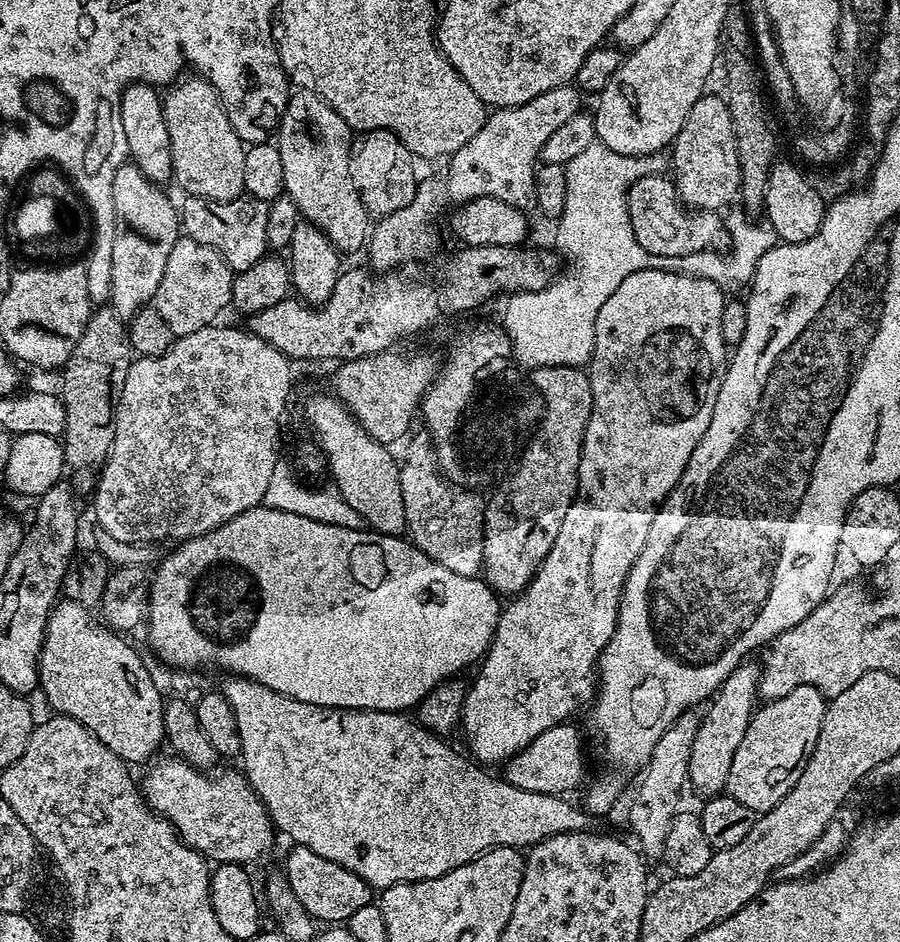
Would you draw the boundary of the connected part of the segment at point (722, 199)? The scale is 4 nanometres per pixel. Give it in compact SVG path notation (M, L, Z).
M705 94L698 102L694 102L694 110L686 118L682 130L670 145L672 160L676 163L674 183L681 200L687 207L702 212L720 212L740 194L740 159L738 158L738 142L734 134L734 122L730 118L727 99L723 95Z

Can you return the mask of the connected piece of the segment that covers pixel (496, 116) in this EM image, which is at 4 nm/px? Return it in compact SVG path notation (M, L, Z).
M563 84L554 90L546 90L546 94L534 98L522 106L510 106L509 108L489 111L482 130L478 130L478 134L474 134L474 138L470 138L470 142L466 142L466 146L462 146L462 150L458 150L447 161L448 181L444 184L445 197L431 192L426 186L420 186L416 196L408 200L408 212L400 209L400 216L391 213L388 216L379 217L378 223L380 225L377 228L375 225L371 229L370 239L366 244L368 260L373 264L371 267L376 270L392 270L395 269L392 268L395 264L400 264L403 260L412 260L415 256L430 255L440 244L440 236L436 233L432 220L439 218L440 211L447 206L448 200L452 206L463 206L469 200L478 200L489 196L490 198L498 198L515 208L531 209L536 203L534 178L536 177L542 146L546 146L550 134L554 134L554 130L558 130L558 126L565 124L575 112L581 111L580 99L582 99L582 93L579 88L572 84Z

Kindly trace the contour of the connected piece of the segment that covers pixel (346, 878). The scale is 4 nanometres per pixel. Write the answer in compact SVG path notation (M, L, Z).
M292 844L288 857L284 860L282 875L290 882L290 890L302 906L317 922L327 922L336 926L346 922L350 914L357 912L361 906L373 903L374 890L358 874L346 870L346 866L338 866L338 862L330 862L330 858L322 858L322 854L314 854L314 850L306 850L306 846Z

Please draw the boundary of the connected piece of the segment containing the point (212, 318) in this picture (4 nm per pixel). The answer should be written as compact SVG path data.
M186 235L176 239L170 258L166 258L166 270L154 301L154 307L162 314L166 326L170 326L173 337L194 334L194 330L219 321L216 319L223 314L224 307L227 309L232 302L233 275L232 267L210 250L210 246L202 246L202 242L194 242L194 238Z

